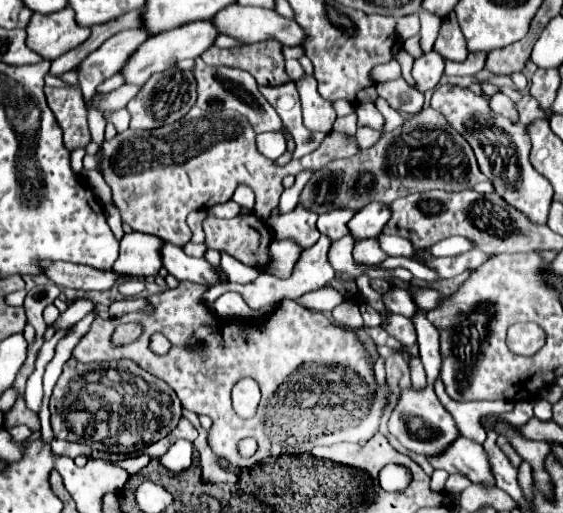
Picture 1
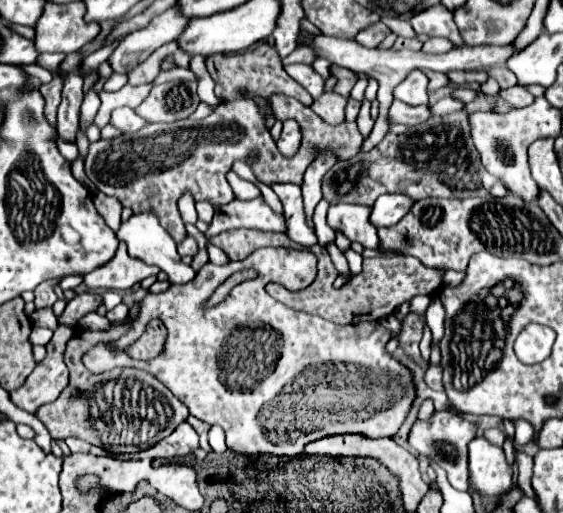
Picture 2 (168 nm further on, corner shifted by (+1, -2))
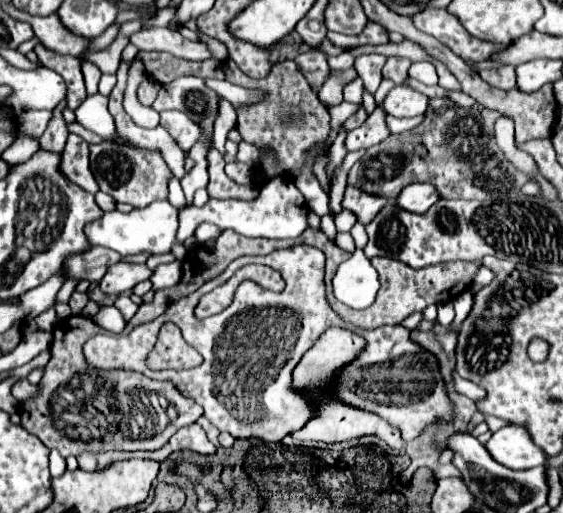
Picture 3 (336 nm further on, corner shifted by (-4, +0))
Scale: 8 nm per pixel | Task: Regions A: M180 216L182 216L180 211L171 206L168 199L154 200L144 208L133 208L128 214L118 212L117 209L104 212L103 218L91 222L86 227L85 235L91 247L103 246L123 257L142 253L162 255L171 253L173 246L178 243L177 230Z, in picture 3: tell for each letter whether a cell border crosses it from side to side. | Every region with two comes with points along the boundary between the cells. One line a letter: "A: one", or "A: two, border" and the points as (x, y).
A: one

